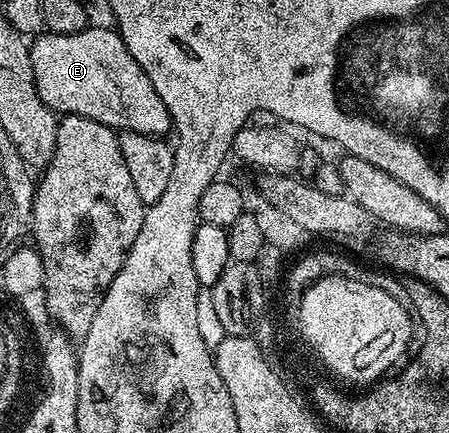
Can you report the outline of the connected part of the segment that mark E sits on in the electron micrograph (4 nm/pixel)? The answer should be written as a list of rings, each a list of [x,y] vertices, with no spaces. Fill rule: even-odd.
[[[99,26],[96,30],[88,28],[76,34],[43,32],[30,43],[30,48],[35,87],[41,100],[55,111],[56,115],[85,116],[116,132],[132,130],[154,138],[172,133],[169,108],[165,108],[161,96],[157,96],[157,88],[153,88],[149,76],[145,76],[141,64],[137,64],[129,48],[125,48],[125,40],[120,36],[118,29],[106,30],[105,27]]]

